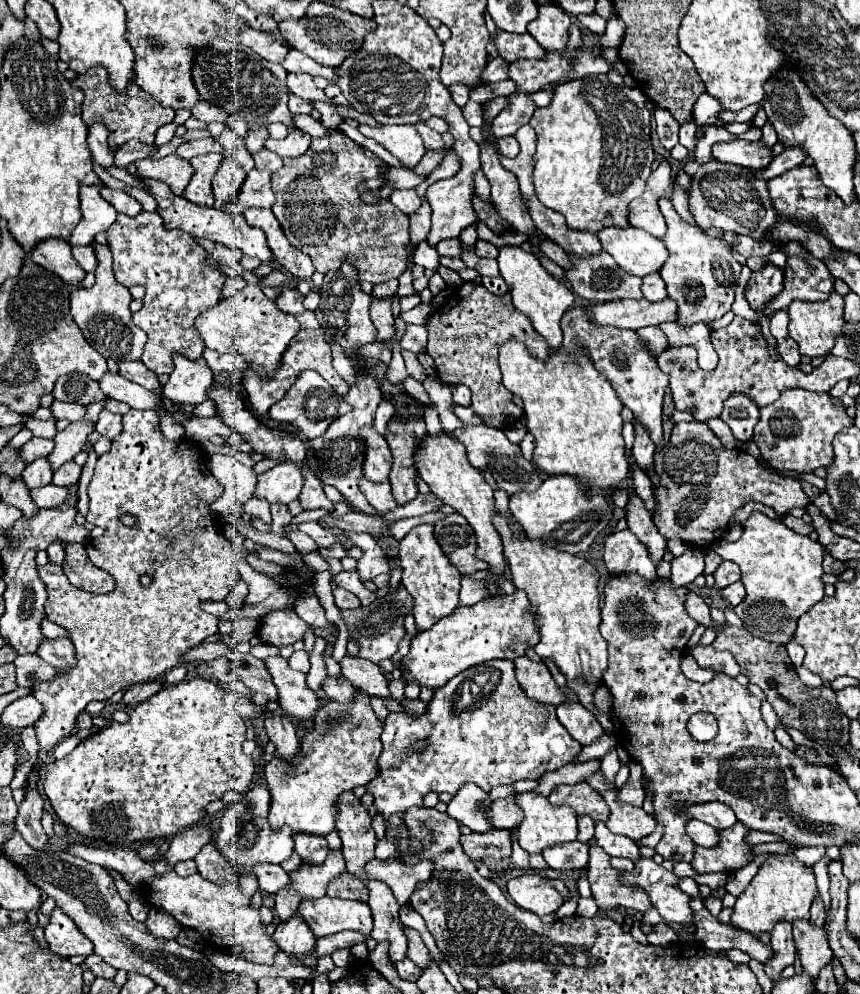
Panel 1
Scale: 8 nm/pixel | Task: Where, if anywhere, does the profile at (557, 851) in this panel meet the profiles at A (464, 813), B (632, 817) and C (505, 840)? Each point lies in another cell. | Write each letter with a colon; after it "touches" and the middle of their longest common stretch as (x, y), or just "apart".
A: apart
B: apart
C: apart

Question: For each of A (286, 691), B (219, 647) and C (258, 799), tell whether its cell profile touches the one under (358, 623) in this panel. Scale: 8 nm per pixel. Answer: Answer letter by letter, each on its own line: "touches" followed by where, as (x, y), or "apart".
A: apart
B: apart
C: apart

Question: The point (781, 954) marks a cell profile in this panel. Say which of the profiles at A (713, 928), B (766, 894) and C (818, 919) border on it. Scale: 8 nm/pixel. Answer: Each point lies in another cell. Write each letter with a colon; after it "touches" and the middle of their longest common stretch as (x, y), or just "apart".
A: touches (770, 956)
B: touches (778, 922)
C: apart

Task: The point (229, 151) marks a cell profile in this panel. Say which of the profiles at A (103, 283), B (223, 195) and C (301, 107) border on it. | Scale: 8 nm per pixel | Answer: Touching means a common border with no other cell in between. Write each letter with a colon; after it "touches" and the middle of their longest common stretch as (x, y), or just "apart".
A: apart
B: touches (237, 162)
C: apart

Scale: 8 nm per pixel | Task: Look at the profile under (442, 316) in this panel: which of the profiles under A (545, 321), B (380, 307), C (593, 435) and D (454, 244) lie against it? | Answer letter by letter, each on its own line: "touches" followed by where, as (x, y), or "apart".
A: touches (530, 322)
B: apart
C: touches (529, 354)
D: apart

